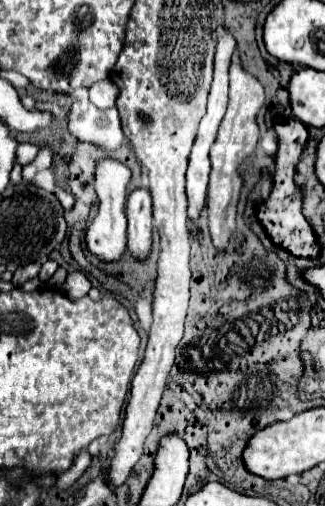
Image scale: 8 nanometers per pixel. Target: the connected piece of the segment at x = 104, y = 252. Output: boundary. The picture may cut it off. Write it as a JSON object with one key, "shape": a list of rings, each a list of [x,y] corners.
{"shape":[[[101,159],[95,171],[95,191],[99,197],[99,213],[93,219],[93,223],[87,227],[87,247],[93,255],[97,255],[103,261],[117,261],[123,257],[125,253],[125,245],[127,245],[127,217],[125,217],[125,197],[127,197],[127,183],[131,177],[131,171],[119,163],[119,161],[111,161]]]}

